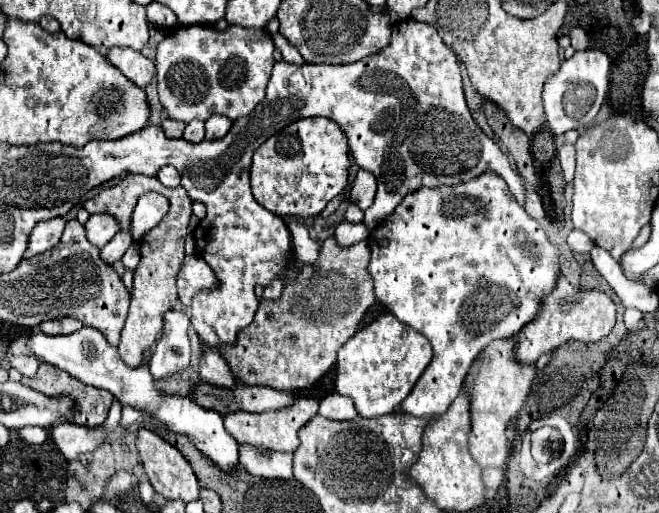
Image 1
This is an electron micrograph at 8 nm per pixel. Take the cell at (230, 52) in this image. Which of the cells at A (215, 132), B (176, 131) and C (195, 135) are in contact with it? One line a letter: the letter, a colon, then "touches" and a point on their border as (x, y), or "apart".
A: touches (221, 115)
B: touches (177, 119)
C: touches (196, 119)

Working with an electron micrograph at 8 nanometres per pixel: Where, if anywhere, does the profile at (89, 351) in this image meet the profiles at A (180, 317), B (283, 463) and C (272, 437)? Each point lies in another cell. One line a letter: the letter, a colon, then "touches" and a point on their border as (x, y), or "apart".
A: touches (150, 371)
B: touches (239, 458)
C: touches (228, 431)

